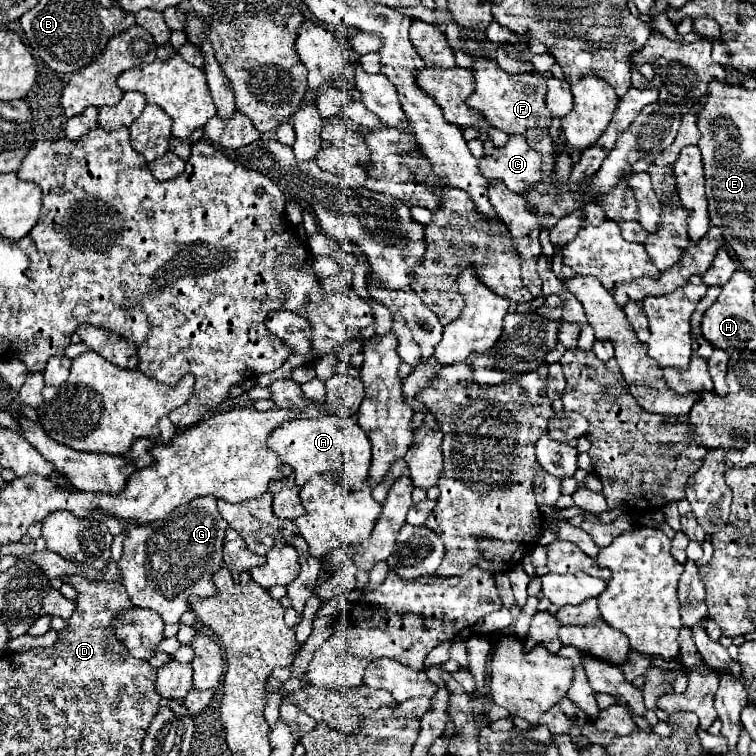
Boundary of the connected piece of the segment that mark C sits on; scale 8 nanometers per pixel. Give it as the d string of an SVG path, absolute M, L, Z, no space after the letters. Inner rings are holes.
M510 135L506 145L496 147L492 155L482 157L480 173L488 181L504 181L514 193L524 193L542 177L542 159L522 135Z

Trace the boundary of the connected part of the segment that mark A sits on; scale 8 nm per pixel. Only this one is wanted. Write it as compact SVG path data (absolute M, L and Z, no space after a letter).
M324 415L318 419L292 419L268 437L268 449L276 451L284 465L294 469L296 483L302 487L310 481L314 473L336 473L338 483L350 489L360 489L368 485L368 467L370 467L370 441L366 433L356 425L354 417L336 417Z

